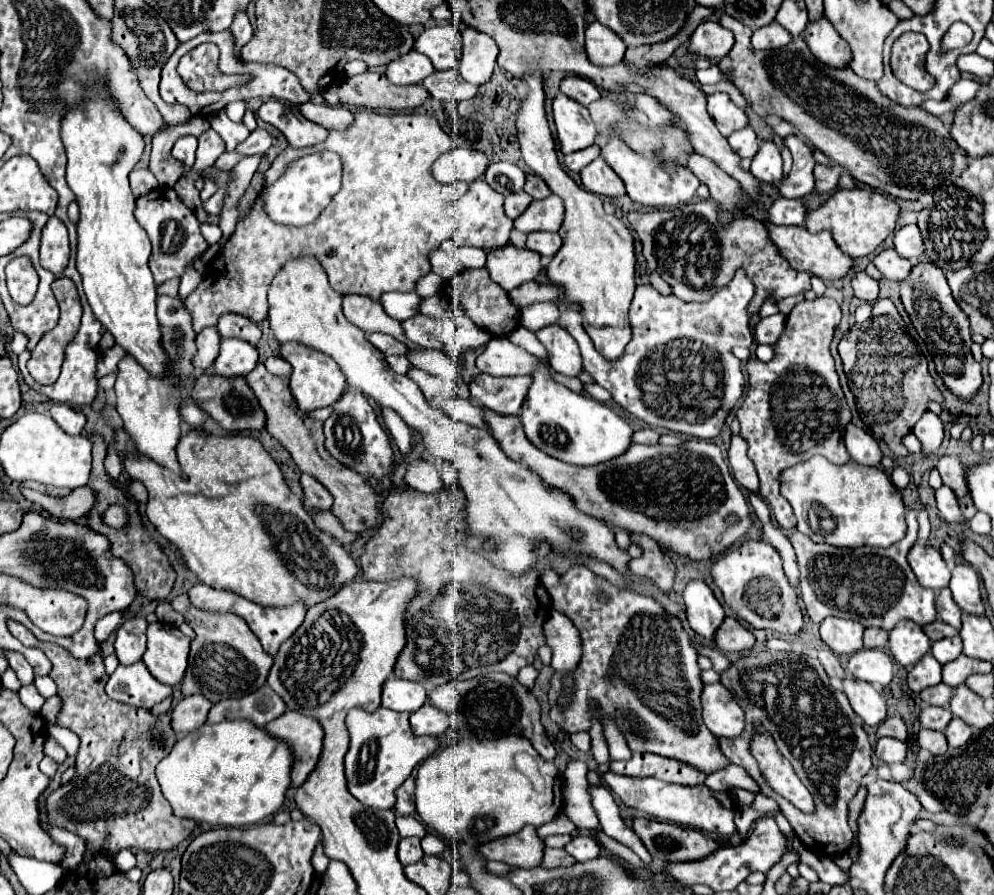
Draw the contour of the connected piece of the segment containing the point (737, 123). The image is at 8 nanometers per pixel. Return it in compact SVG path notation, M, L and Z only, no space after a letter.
M713 93L707 99L709 115L713 117L715 127L721 131L723 137L729 137L733 131L747 127L747 115L743 109L735 107L725 93Z

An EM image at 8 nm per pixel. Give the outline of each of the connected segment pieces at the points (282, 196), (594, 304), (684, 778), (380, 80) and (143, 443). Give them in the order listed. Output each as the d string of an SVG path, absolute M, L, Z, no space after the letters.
M313 153L292 162L283 177L273 185L263 187L263 209L271 221L279 225L309 225L325 207L331 203L335 193L341 189L341 161L335 153Z
M533 73L525 77L525 81L529 83L529 97L517 113L523 161L565 203L565 219L559 229L563 245L557 255L553 255L545 271L549 281L557 285L559 291L563 291L563 301L569 305L579 305L583 315L583 329L591 337L595 349L607 361L617 361L625 351L625 345L631 341L627 311L635 291L635 241L621 219L605 213L603 201L597 195L579 187L561 169L543 107L543 77L541 73Z
M635 753L629 761L611 761L609 769L619 775L631 775L631 777L657 777L669 783L685 783L685 785L697 785L703 783L705 775L697 771L693 765L667 759L661 755L647 755L647 753Z
M361 73L355 77L349 77L345 83L341 85L329 85L329 89L325 89L323 93L325 101L329 105L357 105L357 107L365 107L369 111L379 111L379 109L389 109L389 111L401 111L401 109L417 109L425 103L425 99L429 97L427 89L423 85L393 85L389 83L389 79L381 73Z
M127 355L119 361L119 373L112 372L101 378L98 389L105 392L107 407L115 408L117 403L117 413L123 419L123 429L135 443L139 455L155 461L165 469L181 473L181 465L177 461L177 445L181 439L181 417L177 417L177 401L181 401L181 389L173 389L165 381L153 381L153 377L149 377L149 373L145 373L145 369L141 369L141 365L137 365L137 361Z

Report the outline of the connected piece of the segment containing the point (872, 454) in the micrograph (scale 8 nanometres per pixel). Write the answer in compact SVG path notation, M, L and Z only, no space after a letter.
M849 423L845 427L843 441L845 441L845 447L847 447L847 451L849 451L849 455L855 463L859 463L859 465L879 465L881 451L879 451L879 445L873 439L873 435L869 435L867 431Z

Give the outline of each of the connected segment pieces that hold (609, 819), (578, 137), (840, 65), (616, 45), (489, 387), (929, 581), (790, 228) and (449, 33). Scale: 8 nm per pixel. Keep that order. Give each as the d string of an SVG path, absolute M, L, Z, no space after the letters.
M591 785L589 791L591 791L593 807L595 807L595 811L597 811L601 829L603 829L609 837L613 837L613 839L617 839L619 843L631 847L631 849L639 855L639 859L643 861L643 865L649 867L649 863L651 863L653 859L651 859L649 851L643 847L641 839L623 823L623 819L621 819L621 815L619 815L619 807L617 807L611 791L609 791L605 785L601 785L601 787L593 787L593 785Z
M557 93L557 97L553 99L553 121L563 155L595 143L597 129L587 107L579 105L563 93Z
M823 17L815 23L809 23L805 29L805 41L811 53L831 69L845 69L851 63L851 49L847 41L829 25Z
M593 21L585 31L585 51L589 61L595 61L595 65L609 67L625 57L627 45L621 37L617 37L617 33Z
M479 373L471 383L471 395L485 409L495 409L503 415L519 415L527 389L531 387L531 375L523 377L491 377Z
M917 541L913 545L913 549L909 551L907 559L909 559L909 565L923 587L939 591L949 585L951 573L947 569L941 553L937 549L933 549L931 545Z
M765 221L763 223L771 241L775 243L775 247L779 249L781 257L789 261L789 265L795 269L795 271L809 271L811 275L817 275L821 279L841 279L849 267L853 265L853 259L849 255L845 255L837 243L833 241L831 233L827 231L819 231L819 233L809 233L805 227L795 227L795 225L775 225L775 223L769 223Z
M453 25L429 27L415 41L415 51L427 55L437 71L453 69L461 59L461 33Z

